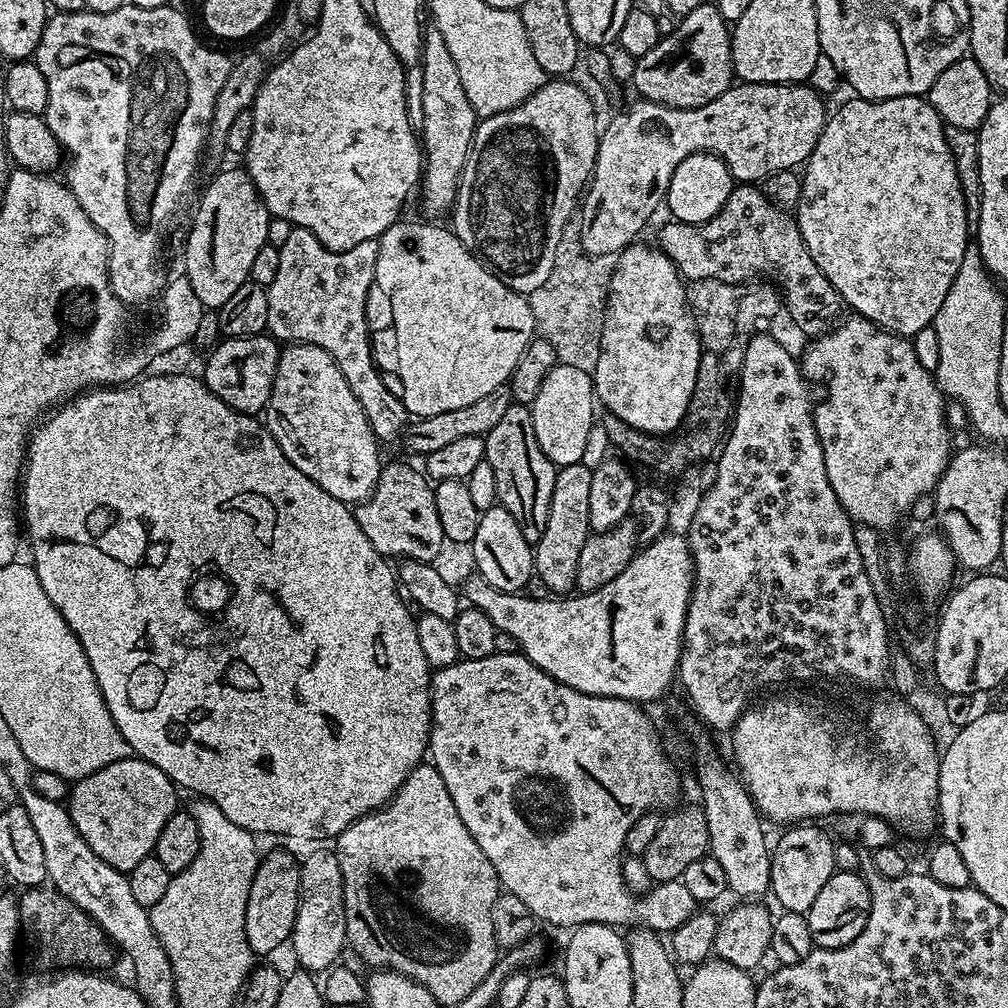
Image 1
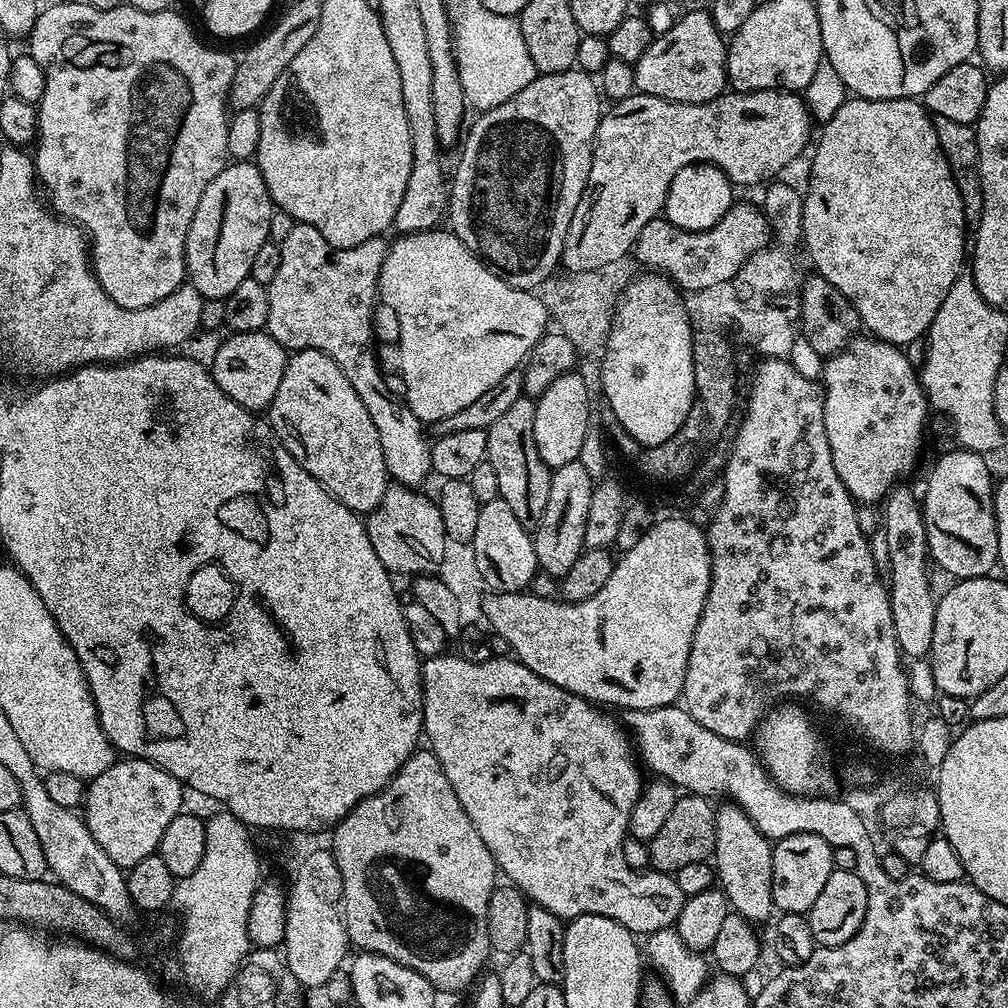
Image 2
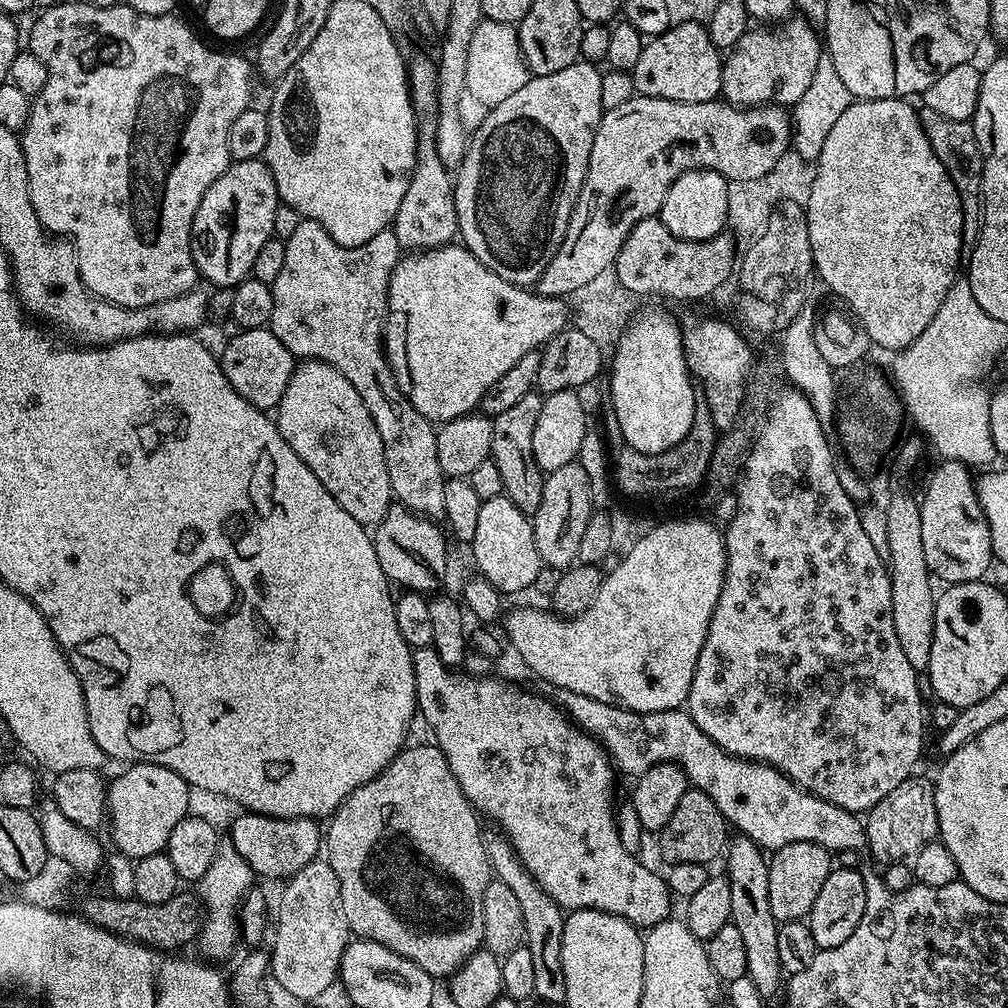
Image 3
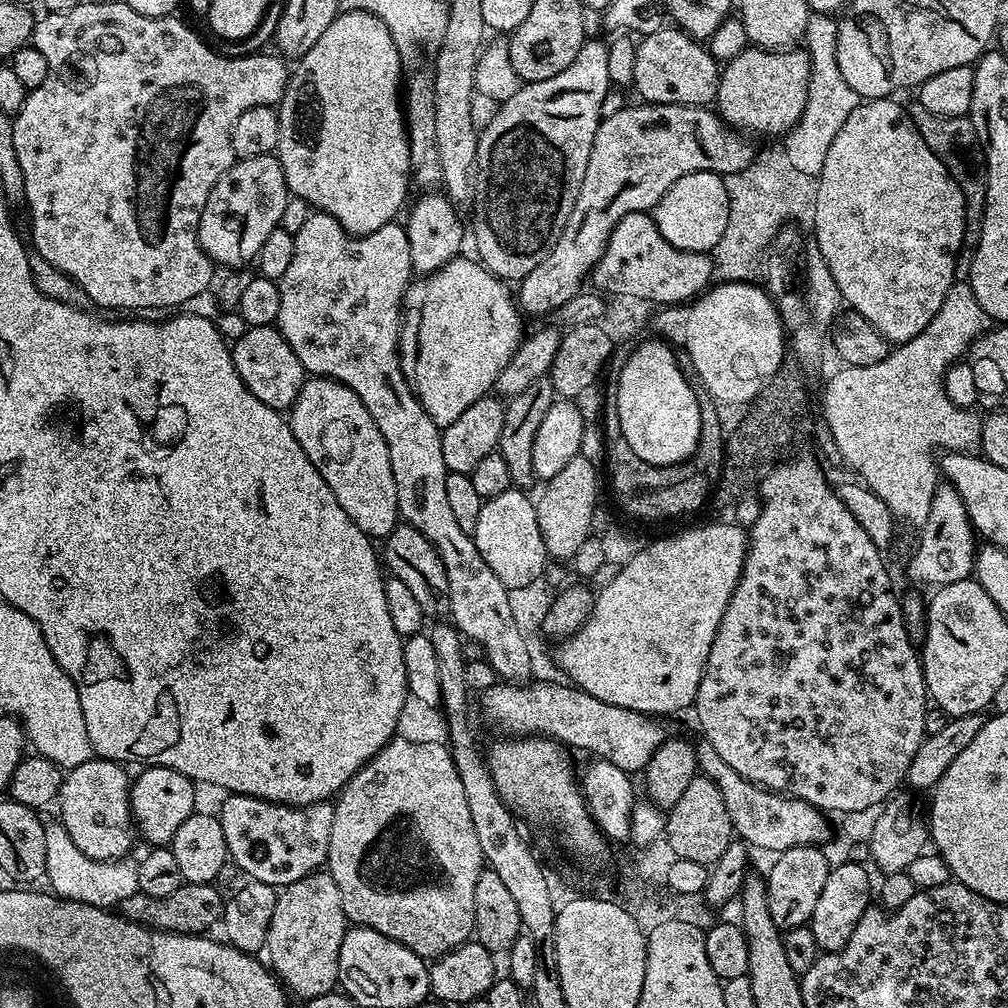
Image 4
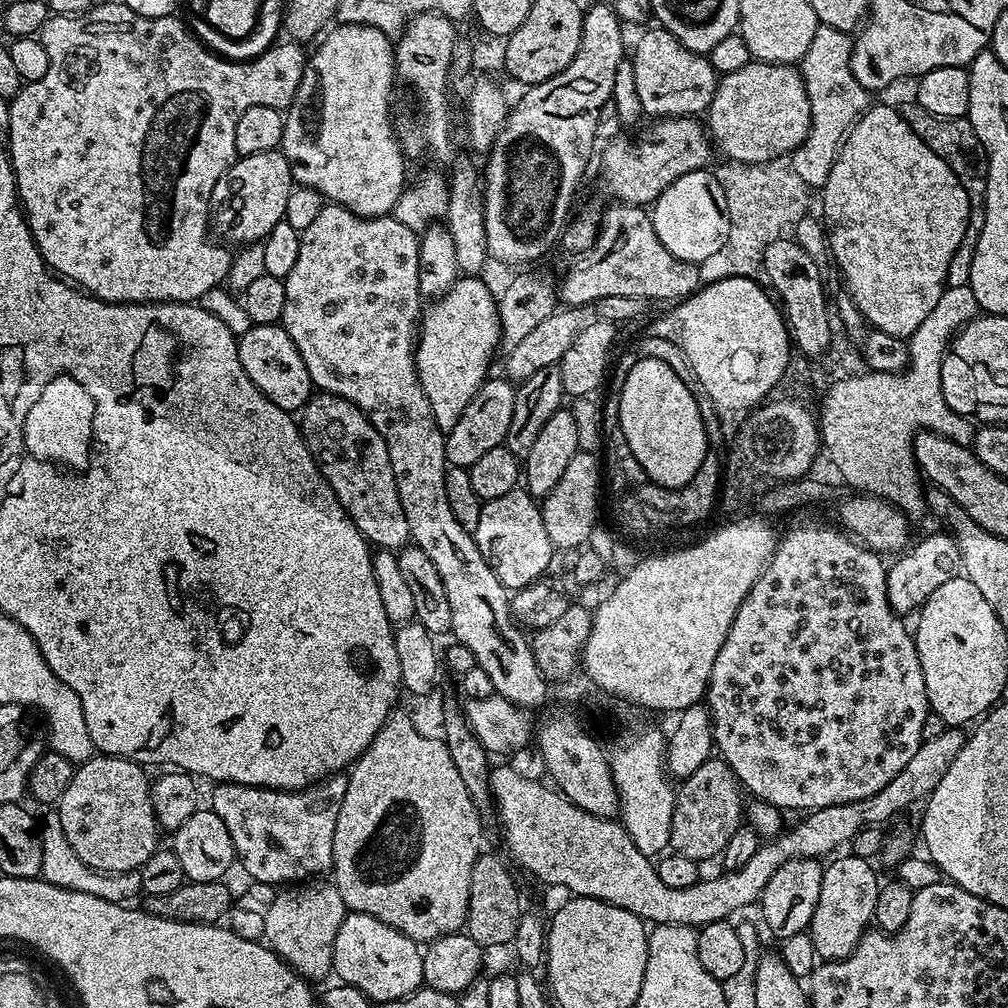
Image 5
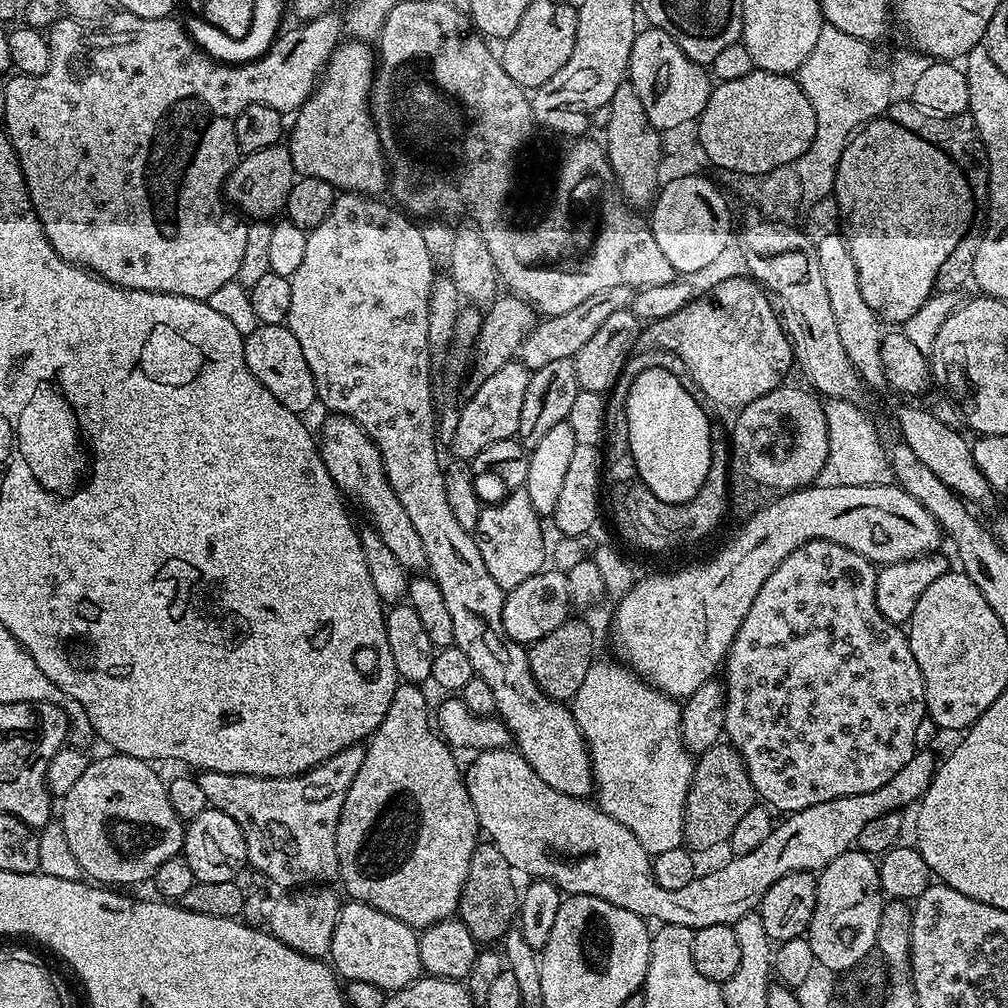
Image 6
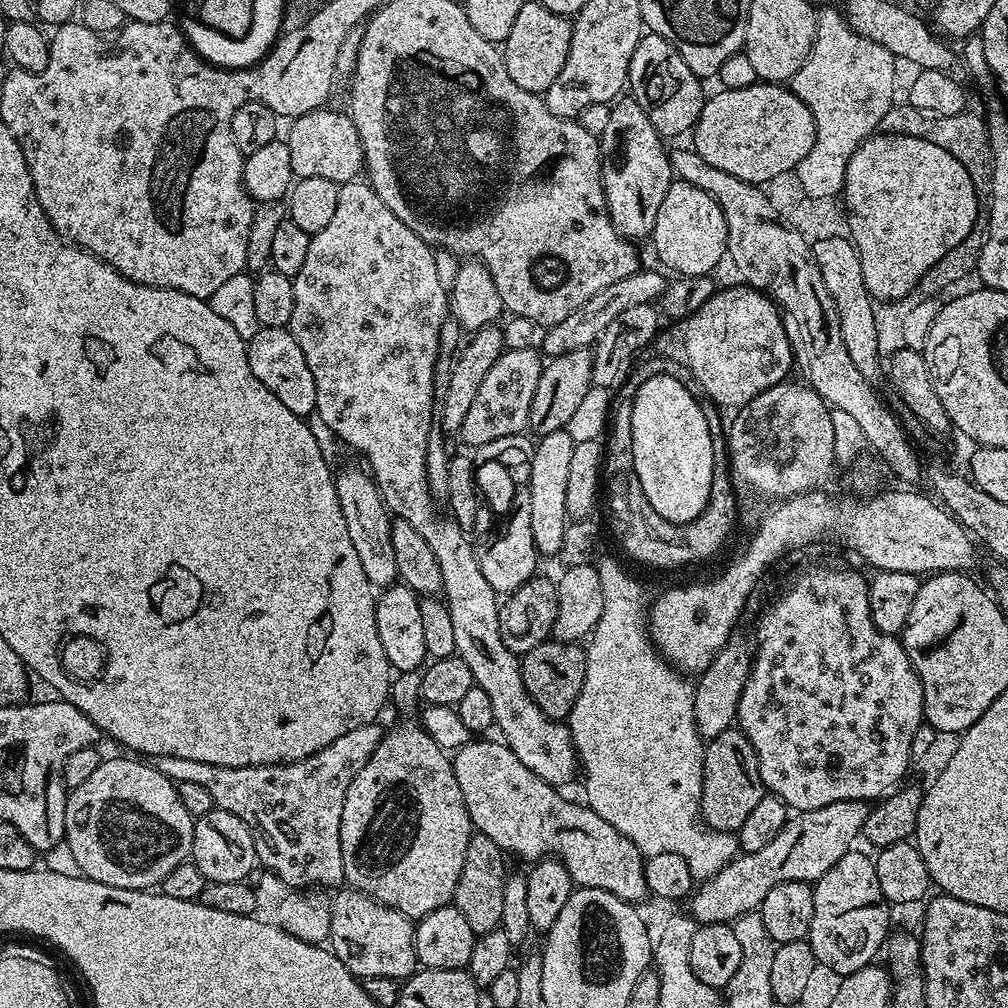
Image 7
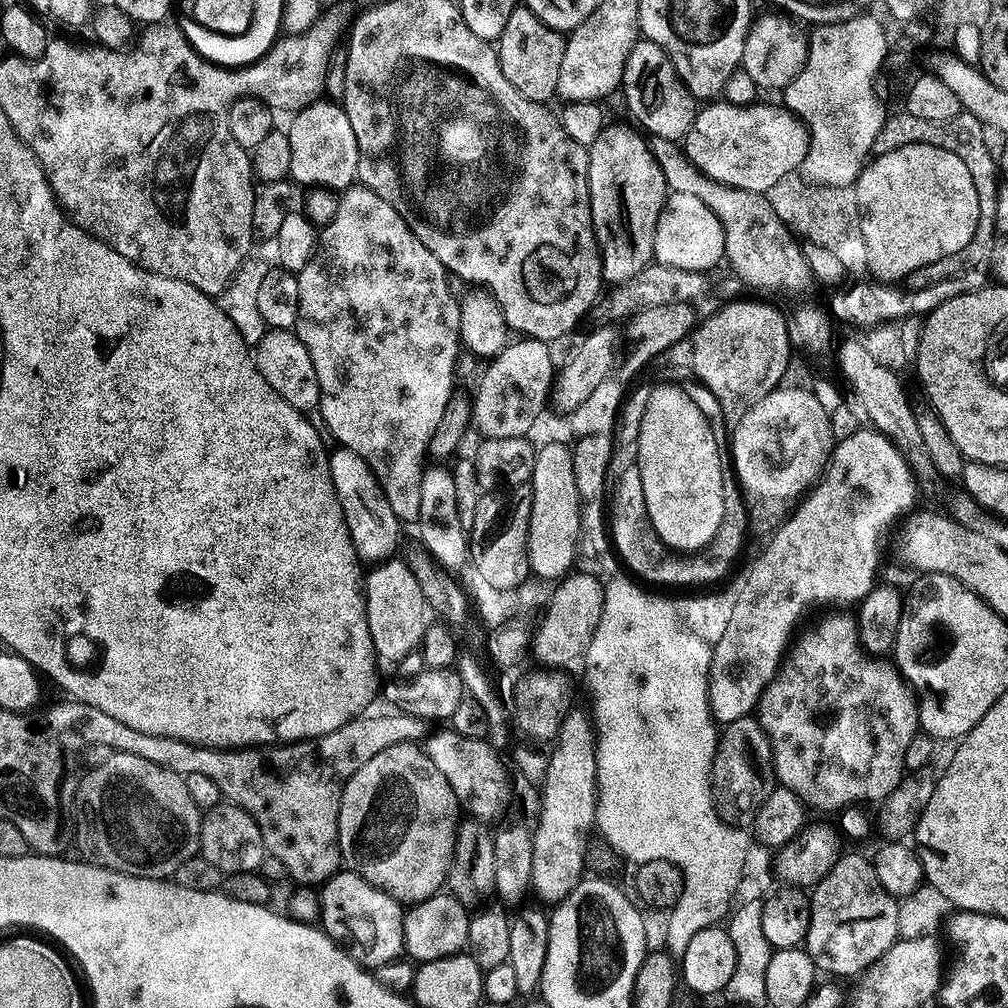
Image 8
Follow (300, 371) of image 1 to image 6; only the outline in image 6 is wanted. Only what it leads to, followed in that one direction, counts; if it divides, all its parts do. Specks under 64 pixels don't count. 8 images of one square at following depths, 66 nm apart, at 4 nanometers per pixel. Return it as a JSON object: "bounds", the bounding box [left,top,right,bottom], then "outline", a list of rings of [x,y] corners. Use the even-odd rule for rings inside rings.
{"bounds":[318,414,427,569],"outline":[[[328,414],[325,417],[320,432],[318,428],[318,447],[322,462],[336,487],[353,505],[360,504],[361,510],[368,515],[367,523],[376,531],[378,538],[386,542],[386,547],[404,568],[427,569],[426,546],[422,546],[422,538],[418,538],[414,522],[410,522],[406,510],[402,510],[402,502],[398,502],[398,494],[394,494],[386,478],[382,454],[376,443],[349,416]]]}

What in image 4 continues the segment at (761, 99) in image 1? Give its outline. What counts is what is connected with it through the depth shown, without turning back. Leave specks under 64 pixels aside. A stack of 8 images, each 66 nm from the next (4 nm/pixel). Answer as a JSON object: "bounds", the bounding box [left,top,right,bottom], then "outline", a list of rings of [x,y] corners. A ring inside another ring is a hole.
{"bounds":[518,102,754,317],"outline":[[[636,102],[636,105],[625,106],[618,110],[616,114],[601,119],[598,130],[594,134],[594,146],[590,146],[590,162],[586,162],[586,178],[582,178],[582,186],[578,190],[578,198],[574,202],[574,210],[570,210],[570,218],[566,218],[566,226],[562,230],[562,234],[558,238],[558,242],[554,242],[554,246],[550,250],[550,254],[546,254],[546,258],[542,258],[542,262],[538,266],[534,266],[534,270],[530,270],[530,274],[526,274],[523,280],[519,281],[520,296],[518,292],[518,307],[521,313],[527,314],[529,317],[542,316],[546,312],[548,314],[555,313],[556,309],[563,306],[564,302],[569,302],[570,298],[574,298],[582,291],[580,283],[584,280],[584,275],[591,273],[595,269],[596,264],[602,258],[604,248],[608,245],[610,234],[614,230],[614,226],[622,218],[626,218],[626,214],[634,214],[635,212],[651,213],[655,209],[656,204],[666,194],[666,190],[670,190],[670,186],[674,186],[674,182],[678,182],[678,178],[682,178],[686,174],[694,174],[695,172],[716,172],[719,176],[734,174],[747,167],[754,160],[754,151],[752,152],[752,144],[747,135],[741,134],[737,129],[731,128],[729,124],[725,124],[724,119],[720,117],[711,107],[701,106],[698,104],[650,104],[647,102]]]}

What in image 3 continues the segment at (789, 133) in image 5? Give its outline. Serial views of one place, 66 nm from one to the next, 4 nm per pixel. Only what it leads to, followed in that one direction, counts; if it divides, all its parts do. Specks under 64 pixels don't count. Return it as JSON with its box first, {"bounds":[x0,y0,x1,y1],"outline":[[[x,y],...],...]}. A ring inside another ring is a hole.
{"bounds":[720,18,822,108],"outline":[[[788,18],[775,26],[752,26],[738,38],[736,45],[727,49],[722,60],[722,82],[720,90],[723,99],[730,104],[738,104],[741,108],[755,108],[757,104],[778,104],[794,106],[806,94],[810,87],[810,78],[814,78],[814,70],[818,70],[818,62],[822,58],[822,40],[807,19]]]}

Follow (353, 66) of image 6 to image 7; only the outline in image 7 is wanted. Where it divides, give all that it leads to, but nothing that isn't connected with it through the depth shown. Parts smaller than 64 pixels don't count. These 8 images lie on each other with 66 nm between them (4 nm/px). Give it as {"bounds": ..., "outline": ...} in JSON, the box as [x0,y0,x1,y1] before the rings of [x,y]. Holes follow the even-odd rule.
{"bounds":[286,106,364,185],"outline":[[[325,106],[315,112],[307,112],[305,116],[295,117],[286,141],[290,148],[290,166],[297,177],[328,178],[342,185],[361,175],[364,150],[351,115],[343,111],[331,112],[330,109]]]}

